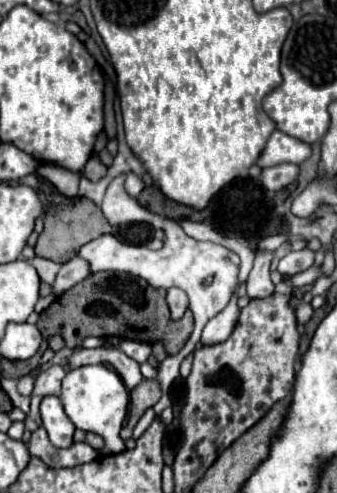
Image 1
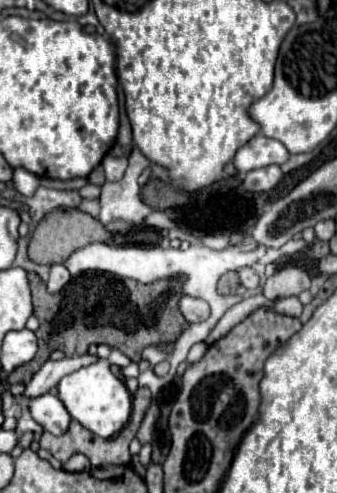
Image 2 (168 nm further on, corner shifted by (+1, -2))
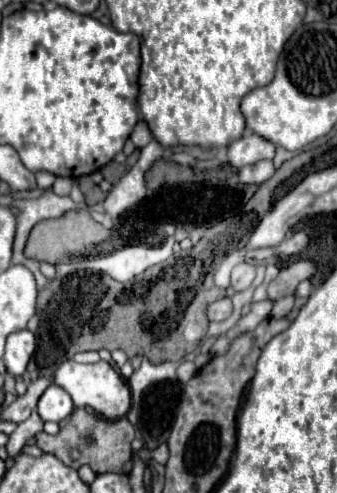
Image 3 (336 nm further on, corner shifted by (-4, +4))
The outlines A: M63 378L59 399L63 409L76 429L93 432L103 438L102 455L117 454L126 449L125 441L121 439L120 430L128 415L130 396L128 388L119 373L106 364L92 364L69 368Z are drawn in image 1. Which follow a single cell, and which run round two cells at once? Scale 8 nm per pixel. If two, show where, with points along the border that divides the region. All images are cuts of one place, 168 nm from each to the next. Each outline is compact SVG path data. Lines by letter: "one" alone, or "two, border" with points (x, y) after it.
A: one

